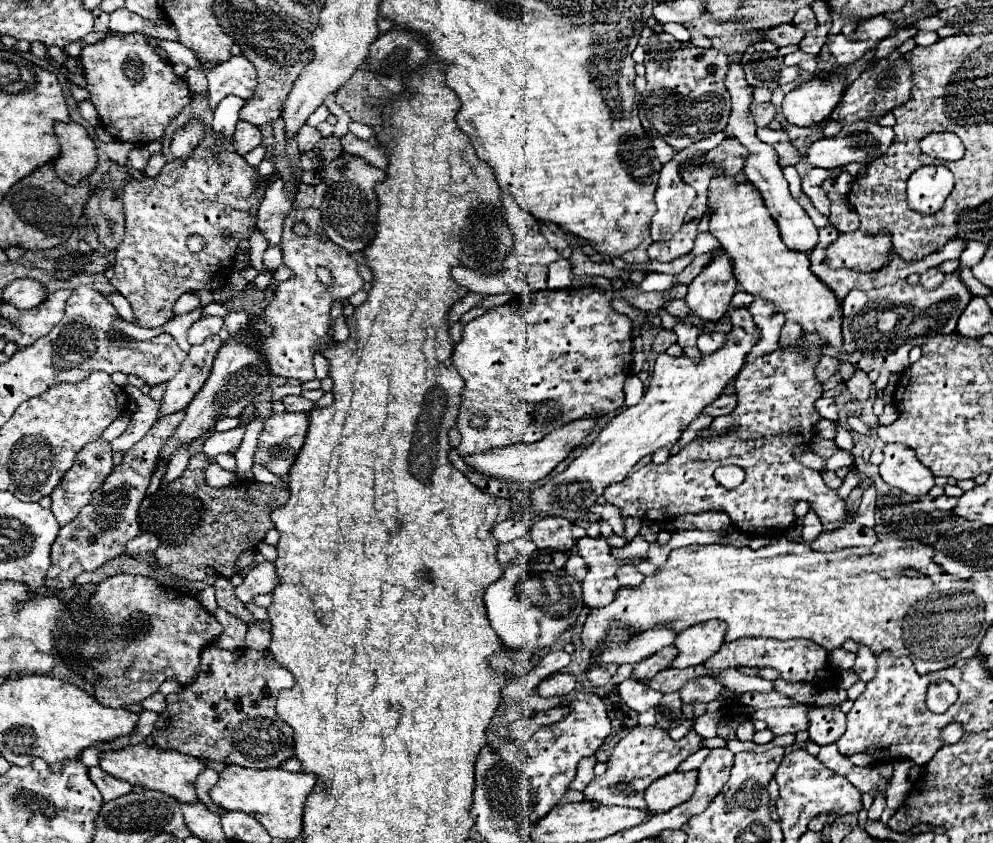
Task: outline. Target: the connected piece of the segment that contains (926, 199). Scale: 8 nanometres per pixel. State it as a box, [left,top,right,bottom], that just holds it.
[907,166,954,214]

